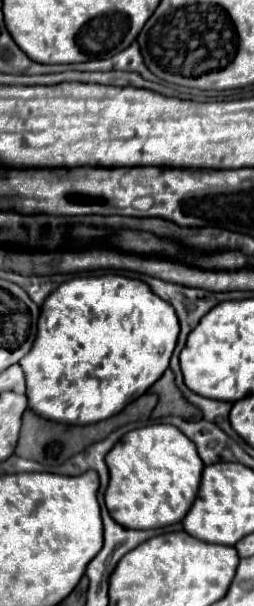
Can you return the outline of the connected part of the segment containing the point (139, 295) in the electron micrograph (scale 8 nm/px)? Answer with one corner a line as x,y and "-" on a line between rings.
103,275
75,277
61,283
45,299
39,317
37,341
19,363
27,379
29,409
39,417
69,425
91,425
113,417
163,375
169,367
177,333
179,321
173,307
167,301
161,301
143,281
121,275

